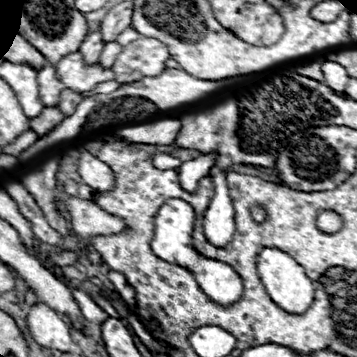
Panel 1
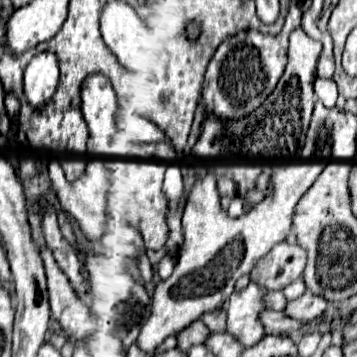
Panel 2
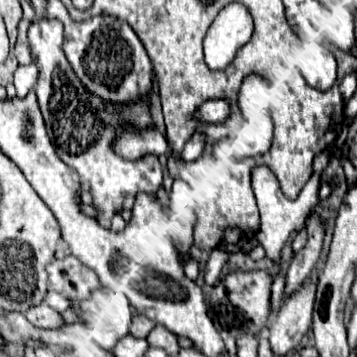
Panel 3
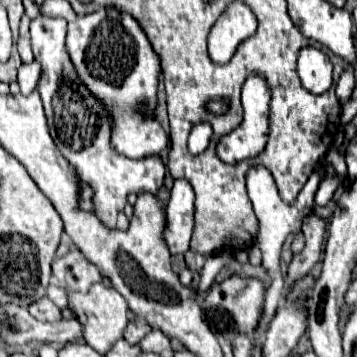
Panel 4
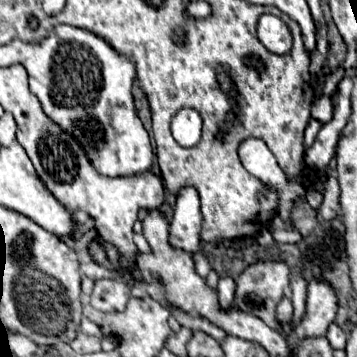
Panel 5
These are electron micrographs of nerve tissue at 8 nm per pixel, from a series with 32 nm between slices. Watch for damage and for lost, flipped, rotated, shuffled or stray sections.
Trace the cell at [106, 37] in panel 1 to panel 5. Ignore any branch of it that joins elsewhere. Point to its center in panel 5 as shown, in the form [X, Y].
[84, 344]

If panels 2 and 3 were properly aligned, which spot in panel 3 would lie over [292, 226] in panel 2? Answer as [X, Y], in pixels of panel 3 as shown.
[61, 241]

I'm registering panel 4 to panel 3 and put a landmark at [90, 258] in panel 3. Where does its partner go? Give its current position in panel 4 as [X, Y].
[93, 254]

